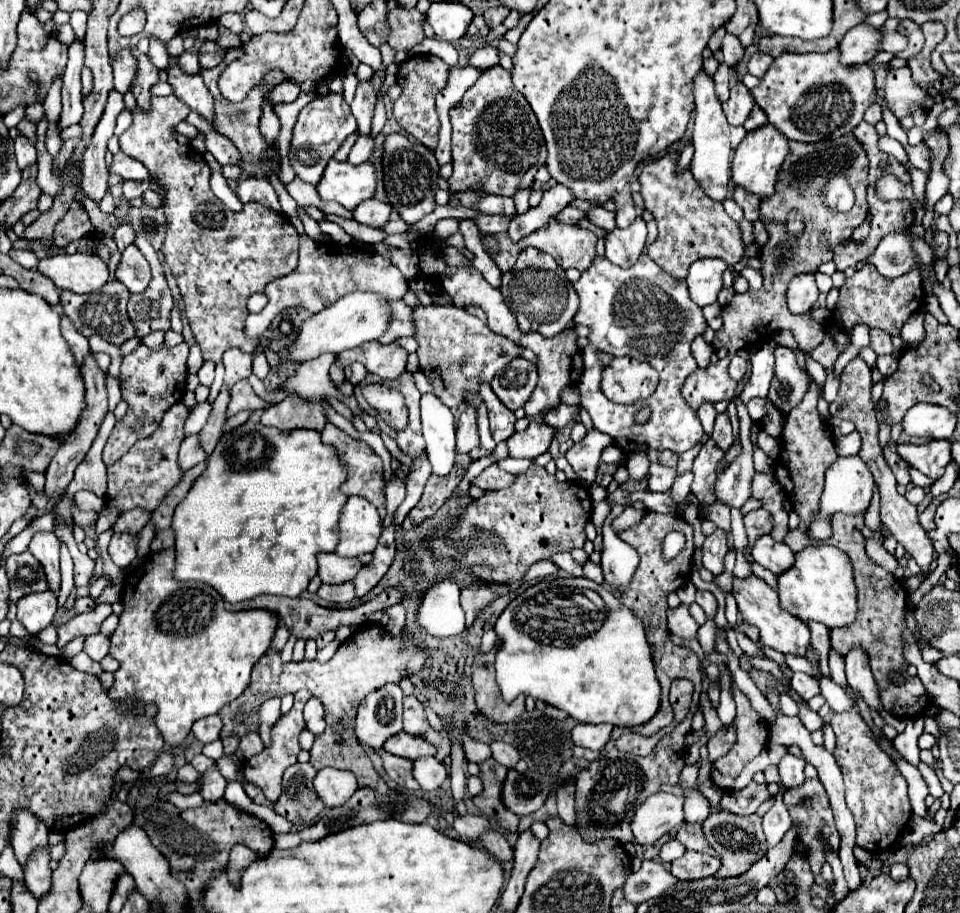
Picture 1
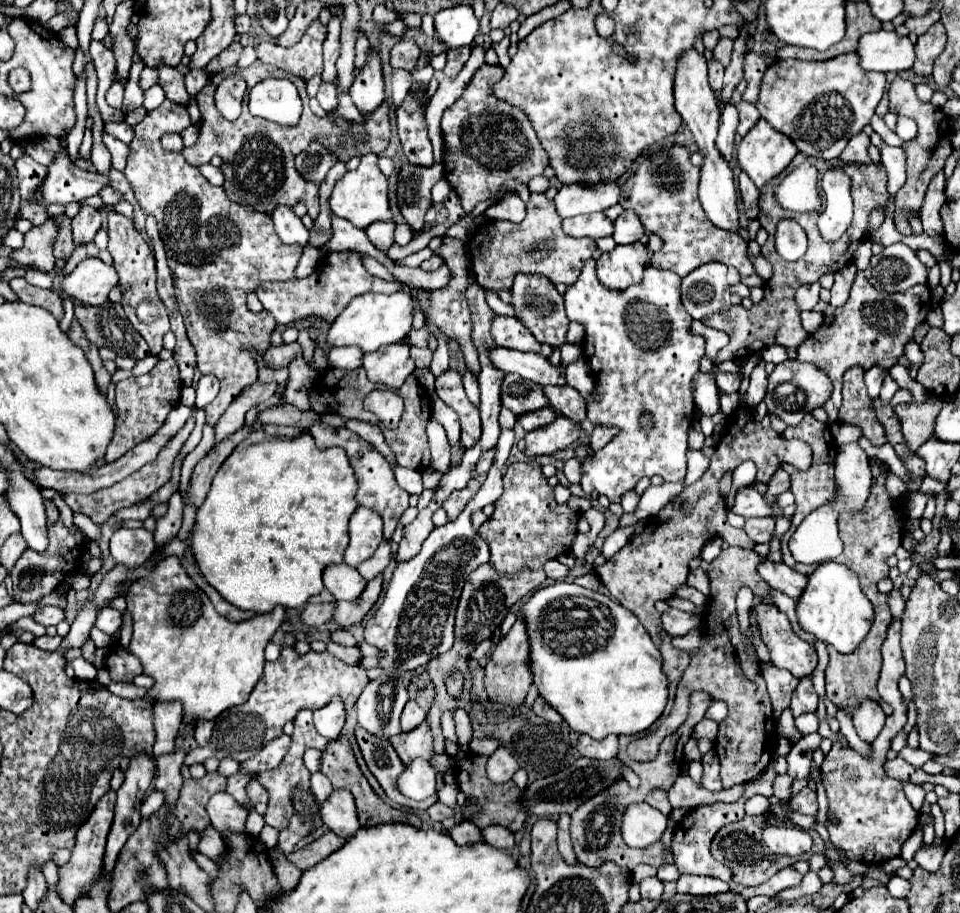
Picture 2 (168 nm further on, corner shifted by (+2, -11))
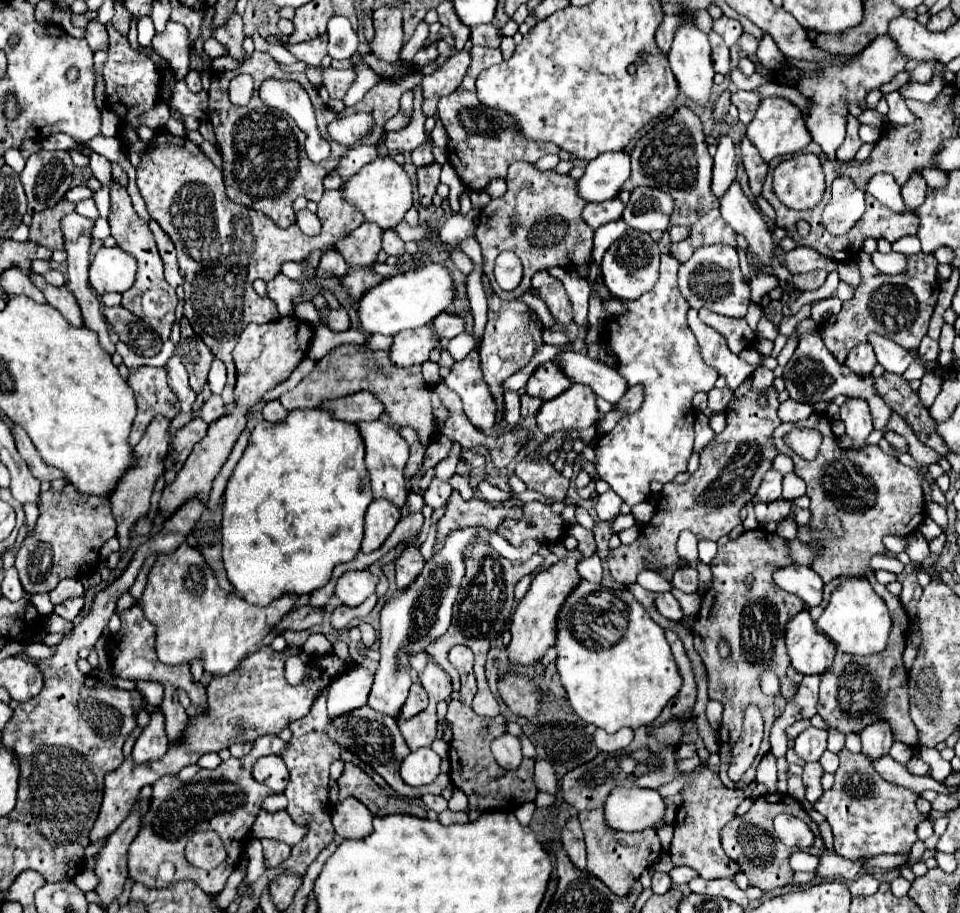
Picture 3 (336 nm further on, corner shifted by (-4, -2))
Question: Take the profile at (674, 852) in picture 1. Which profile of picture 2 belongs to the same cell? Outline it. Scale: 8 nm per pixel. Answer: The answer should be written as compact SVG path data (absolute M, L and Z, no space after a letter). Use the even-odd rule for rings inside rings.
M669 864L669 866L661 866L661 868L659 868L659 872L657 872L657 878L659 878L661 882L673 882L673 880L677 880L679 876L680 873L677 872L675 864Z

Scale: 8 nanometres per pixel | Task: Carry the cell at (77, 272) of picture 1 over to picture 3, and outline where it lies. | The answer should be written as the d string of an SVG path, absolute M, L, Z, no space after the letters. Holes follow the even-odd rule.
M101 247L95 255L95 259L91 261L91 267L89 267L89 285L93 287L93 291L97 295L103 295L107 291L117 291L117 293L123 293L127 291L135 281L135 259L131 255L127 255L125 251L121 251L119 247Z

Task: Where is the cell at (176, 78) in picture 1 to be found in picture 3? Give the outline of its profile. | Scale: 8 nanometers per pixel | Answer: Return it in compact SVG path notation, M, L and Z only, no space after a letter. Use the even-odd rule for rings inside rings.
M167 23L167 29L161 35L153 37L151 47L167 61L175 79L185 79L189 71L189 45L187 45L187 27L179 23Z

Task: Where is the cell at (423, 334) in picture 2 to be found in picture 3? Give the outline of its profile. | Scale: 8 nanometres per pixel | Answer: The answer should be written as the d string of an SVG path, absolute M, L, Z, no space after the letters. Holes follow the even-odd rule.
M439 313L439 315L429 323L429 327L433 327L439 337L453 339L455 335L459 335L459 333L463 331L463 319L457 317L457 315Z

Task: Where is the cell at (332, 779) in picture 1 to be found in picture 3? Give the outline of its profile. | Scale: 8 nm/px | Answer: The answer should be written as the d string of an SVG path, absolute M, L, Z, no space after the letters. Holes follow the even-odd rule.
M347 797L345 801L333 807L333 827L341 839L361 839L371 833L373 817L367 813L367 807L355 797Z

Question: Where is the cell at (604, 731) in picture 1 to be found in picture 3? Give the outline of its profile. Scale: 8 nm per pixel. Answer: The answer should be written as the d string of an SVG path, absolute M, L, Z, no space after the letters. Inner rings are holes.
M623 727L611 735L605 733L603 729L597 729L593 733L593 741L601 751L619 751L619 749L625 749L633 741L633 729Z

